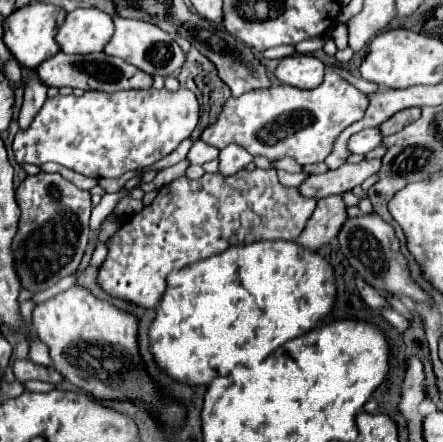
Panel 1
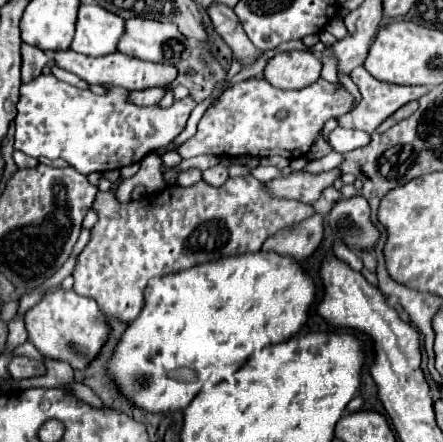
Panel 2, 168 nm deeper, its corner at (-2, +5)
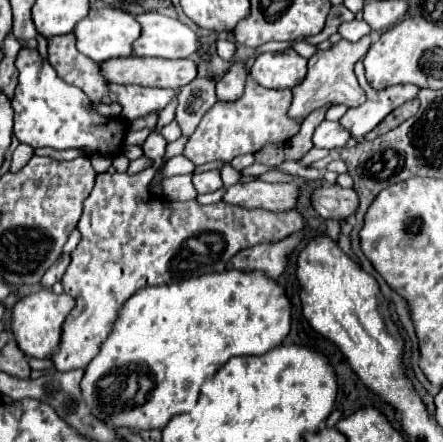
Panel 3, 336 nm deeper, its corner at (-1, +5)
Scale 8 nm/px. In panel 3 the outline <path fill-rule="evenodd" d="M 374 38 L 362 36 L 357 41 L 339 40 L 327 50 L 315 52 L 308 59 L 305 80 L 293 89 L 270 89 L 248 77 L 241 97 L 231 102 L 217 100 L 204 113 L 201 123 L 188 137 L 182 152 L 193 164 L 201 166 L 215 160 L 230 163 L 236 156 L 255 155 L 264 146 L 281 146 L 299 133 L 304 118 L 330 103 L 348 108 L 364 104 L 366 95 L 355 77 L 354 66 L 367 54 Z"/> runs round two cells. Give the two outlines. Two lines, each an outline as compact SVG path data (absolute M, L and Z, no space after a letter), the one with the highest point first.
M371 35L362 36L357 41L342 39L327 50L315 52L308 59L308 71L306 71L305 80L292 89L293 101L287 111L288 116L303 120L314 110L322 109L330 103L345 104L348 108L364 104L366 95L357 77L355 77L354 66L365 57L373 40Z
M248 77L241 97L231 102L218 99L204 113L201 123L188 137L182 154L197 167L215 160L230 163L236 156L255 155L267 145L285 145L299 133L303 121L288 116L292 101L292 89L265 88Z

